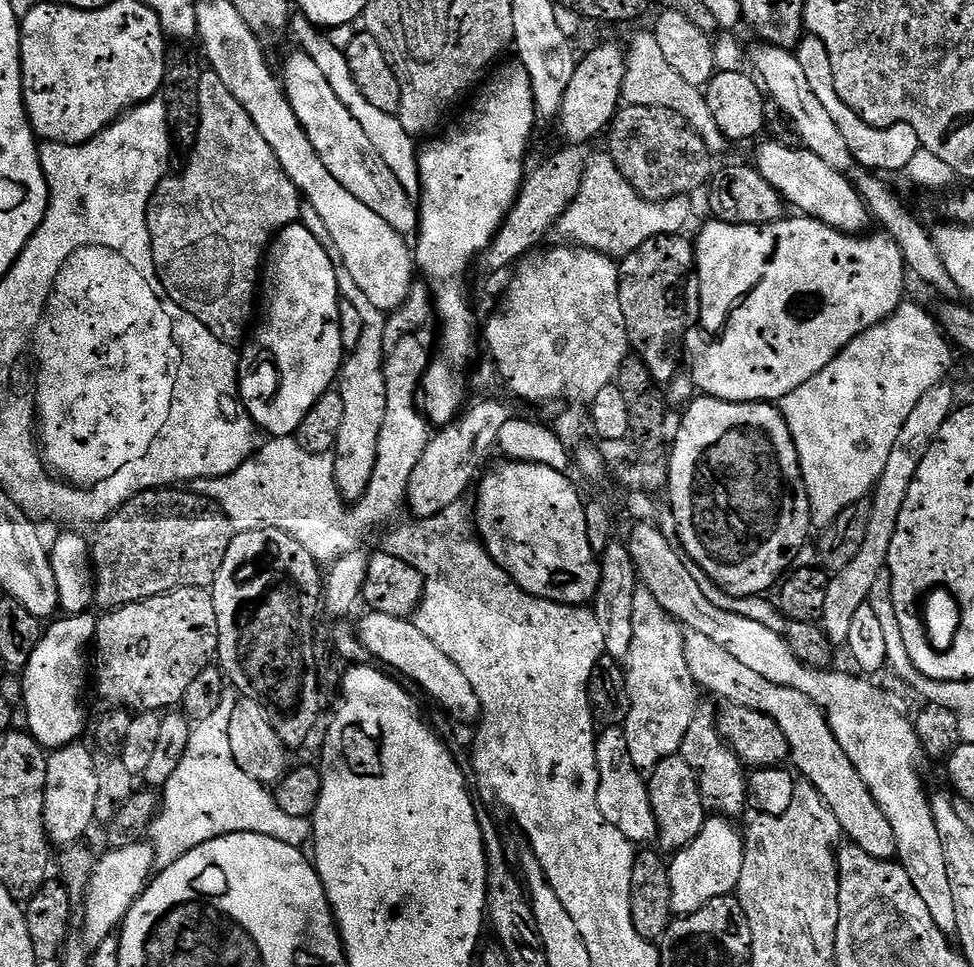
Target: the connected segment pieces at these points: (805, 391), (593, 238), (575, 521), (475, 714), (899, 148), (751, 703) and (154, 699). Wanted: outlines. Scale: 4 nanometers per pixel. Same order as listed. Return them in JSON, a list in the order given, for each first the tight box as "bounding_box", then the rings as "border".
[{"bounding_box":[778,303,953,530],"border":[[[901,303],[892,316],[870,330],[858,334],[810,382],[802,382],[798,390],[786,394],[778,401],[778,407],[790,426],[794,446],[798,450],[798,462],[810,498],[810,514],[813,529],[823,530],[834,523],[852,504],[865,499],[876,487],[882,470],[886,470],[886,461],[890,459],[890,450],[898,438],[906,418],[914,406],[918,406],[922,396],[934,386],[945,383],[948,371],[952,368],[953,345],[944,335],[931,311],[919,308],[916,304]]]},{"bounding_box":[555,156,693,258],"border":[[[592,156],[584,169],[582,186],[556,223],[555,231],[560,232],[561,241],[572,246],[588,248],[591,252],[601,252],[603,256],[623,258],[630,255],[642,242],[655,236],[675,236],[685,231],[692,216],[693,201],[687,196],[673,200],[647,200],[642,198],[626,182],[611,156]]]},{"bounding_box":[474,459,600,606],"border":[[[505,459],[504,464],[493,463],[479,477],[478,487],[475,489],[476,500],[474,499],[474,519],[476,522],[476,531],[481,540],[484,541],[485,548],[494,562],[502,570],[506,570],[506,574],[519,588],[526,594],[537,596],[543,600],[550,602],[558,602],[559,604],[575,604],[577,606],[588,606],[596,599],[596,592],[600,588],[600,562],[597,552],[590,546],[590,538],[587,537],[587,514],[585,512],[585,501],[580,501],[580,492],[567,479],[565,473],[554,470],[550,466],[538,466],[537,464],[527,464],[526,462],[518,462],[517,460]]]},{"bounding_box":[358,610,482,725],"border":[[[371,610],[365,613],[360,624],[358,623],[358,635],[371,657],[380,659],[379,663],[385,669],[399,674],[405,681],[413,680],[434,703],[441,704],[454,719],[472,725],[479,721],[482,713],[478,694],[474,694],[474,686],[470,686],[466,674],[462,674],[462,670],[458,670],[458,666],[454,666],[454,662],[450,662],[450,658],[446,658],[446,654],[442,654],[442,650],[438,650],[438,646],[434,646],[434,642],[430,642],[430,638],[426,638],[426,634],[422,634],[422,630],[418,630],[411,619],[390,618],[390,614],[378,614]]]},{"bounding_box":[795,35,922,174],"border":[[[805,35],[804,39],[796,45],[795,49],[798,62],[802,62],[802,70],[806,74],[806,82],[810,82],[810,90],[818,97],[818,102],[826,106],[830,118],[834,118],[838,130],[842,130],[842,138],[846,138],[846,146],[850,146],[852,159],[861,169],[871,170],[876,174],[888,174],[884,172],[903,173],[907,164],[912,162],[914,154],[922,149],[918,130],[914,126],[905,124],[891,124],[888,128],[876,128],[873,124],[862,122],[842,98],[838,98],[838,90],[834,90],[834,66],[830,62],[830,54],[826,52],[826,46],[814,35]]]},{"bounding_box":[684,631,896,860],"border":[[[685,631],[684,653],[686,666],[690,666],[697,689],[704,691],[705,688],[710,695],[724,700],[720,702],[725,705],[746,706],[746,710],[758,710],[778,722],[782,734],[786,734],[791,767],[797,773],[800,771],[799,775],[815,786],[824,804],[830,806],[834,818],[838,818],[841,833],[847,839],[849,836],[855,847],[870,854],[870,858],[879,860],[892,860],[896,856],[894,830],[890,830],[886,814],[882,814],[866,782],[862,782],[862,774],[854,770],[854,762],[846,758],[846,750],[838,746],[838,738],[834,738],[834,730],[830,730],[823,708],[819,708],[806,694],[790,686],[778,686],[762,678],[762,674],[755,670],[749,670],[724,647],[706,638],[706,634]]]},{"bounding_box":[94,588,218,713],"border":[[[207,588],[176,589],[173,592],[162,594],[160,597],[152,597],[148,601],[140,601],[137,604],[122,606],[112,611],[105,611],[99,617],[96,626],[96,639],[94,641],[94,649],[96,648],[96,656],[94,652],[94,680],[96,676],[96,684],[100,687],[101,694],[109,700],[109,705],[123,706],[133,713],[172,710],[183,701],[190,682],[194,682],[194,678],[198,678],[198,674],[202,674],[202,670],[206,670],[213,663],[214,657],[217,655],[217,646],[218,614],[214,614],[214,598],[211,591]]]}]

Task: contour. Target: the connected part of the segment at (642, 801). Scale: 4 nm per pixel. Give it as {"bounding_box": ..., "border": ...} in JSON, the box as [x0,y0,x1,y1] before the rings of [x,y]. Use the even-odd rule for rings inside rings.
{"bounding_box":[596,727,656,846],"border":[[[623,727],[604,728],[596,737],[596,757],[598,758],[598,810],[602,810],[602,818],[614,826],[614,830],[622,830],[627,840],[633,845],[644,846],[647,840],[655,841],[656,819],[650,802],[645,773],[639,772],[630,762],[630,750],[626,750],[626,734]]]}

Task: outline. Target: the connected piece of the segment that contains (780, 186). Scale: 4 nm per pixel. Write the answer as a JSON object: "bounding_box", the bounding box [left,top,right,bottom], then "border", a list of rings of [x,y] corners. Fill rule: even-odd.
{"bounding_box":[754,142,870,234],"border":[[[775,142],[767,143],[757,150],[754,167],[791,207],[792,204],[796,207],[797,213],[821,220],[826,226],[837,228],[840,232],[860,234],[865,231],[863,228],[870,224],[869,210],[855,183],[845,173],[834,170],[834,166],[826,166],[818,154],[803,146],[787,148]]]}

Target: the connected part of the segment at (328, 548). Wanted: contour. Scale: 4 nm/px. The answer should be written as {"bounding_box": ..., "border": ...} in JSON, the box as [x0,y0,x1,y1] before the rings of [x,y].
{"bounding_box":[191,335,430,562],"border":[[[408,335],[402,338],[398,346],[386,353],[386,422],[382,422],[382,434],[378,434],[378,462],[370,486],[358,502],[349,506],[340,495],[334,476],[336,462],[329,453],[310,454],[302,450],[302,446],[298,446],[296,439],[291,436],[277,436],[261,443],[254,455],[230,474],[209,480],[191,481],[191,491],[212,500],[230,520],[235,533],[277,528],[290,534],[290,538],[298,538],[299,544],[306,546],[306,550],[310,550],[310,554],[318,562],[331,562],[351,552],[361,551],[365,547],[364,539],[371,534],[375,524],[384,524],[387,520],[394,519],[400,508],[402,512],[408,499],[410,476],[414,474],[414,468],[418,466],[418,460],[422,458],[422,452],[426,450],[430,439],[429,421],[418,407],[418,393],[422,388],[424,374],[428,371],[430,352],[416,339],[415,335]]]}

